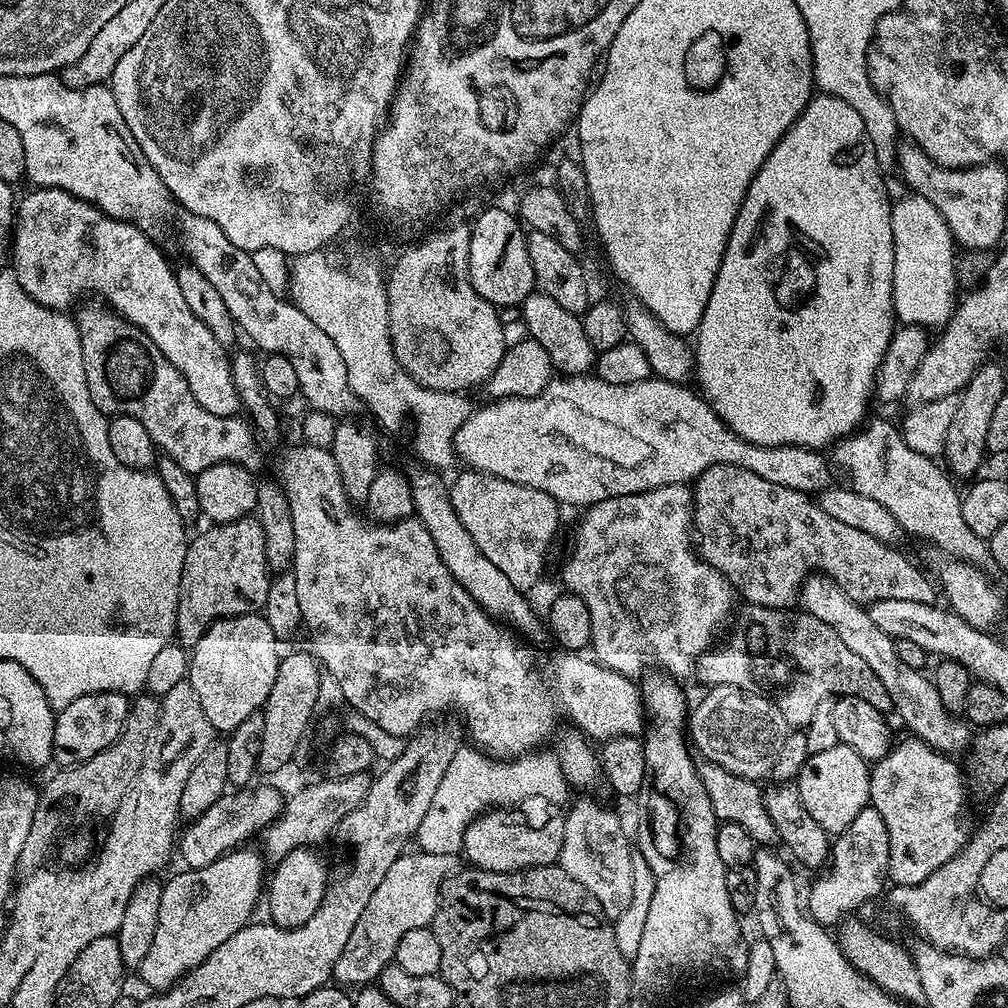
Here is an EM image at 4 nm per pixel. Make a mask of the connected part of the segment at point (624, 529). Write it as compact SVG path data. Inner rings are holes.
M671 484L670 486L662 486L661 488L655 488L654 490L650 490L649 492L639 492L638 494L630 494L629 496L612 496L608 500L603 500L602 502L598 502L597 504L591 505L587 509L588 512L584 517L580 520L580 525L576 528L576 541L572 544L572 553L568 556L568 561L564 564L564 584L569 593L574 596L580 596L582 598L582 602L586 602L586 610L590 610L590 626L592 627L592 642L590 645L591 655L595 660L598 661L602 666L606 666L610 670L614 670L618 674L622 674L623 676L631 676L633 678L639 677L639 672L643 670L647 664L661 664L662 667L665 668L667 675L672 678L680 678L676 676L689 676L693 675L696 661L700 659L701 656L704 655L705 652L709 651L713 647L714 641L712 639L716 636L716 631L719 630L720 627L723 626L724 623L729 620L733 615L732 612L732 603L735 600L738 600L737 593L734 591L732 587L732 583L729 582L727 578L723 576L718 570L714 570L714 566L710 566L706 561L700 559L695 547L694 547L694 536L693 536L693 527L692 527L692 489L688 484Z

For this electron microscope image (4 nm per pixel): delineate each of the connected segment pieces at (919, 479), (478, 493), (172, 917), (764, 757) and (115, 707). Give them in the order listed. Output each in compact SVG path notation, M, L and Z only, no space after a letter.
M869 419L855 434L836 441L830 452L830 460L837 469L844 468L848 475L847 487L858 494L866 494L866 498L874 498L882 502L894 514L905 533L913 532L924 540L929 540L936 548L945 552L945 557L954 560L964 560L968 564L984 566L989 563L988 541L985 537L974 534L962 516L961 493L956 493L953 477L943 467L936 465L937 461L926 454L918 454L906 446L901 429L896 428L888 420Z
M464 470L464 473L456 481L451 481L450 491L454 510L458 514L458 518L462 518L462 526L466 526L466 530L470 530L470 538L474 538L478 550L482 550L482 554L486 554L486 558L490 558L490 562L494 562L494 566L498 566L498 570L502 570L502 574L506 574L506 578L510 578L511 584L518 591L525 594L531 593L531 588L539 582L540 575L544 572L544 555L548 552L548 543L555 538L556 531L560 528L560 511L562 511L562 508L558 501L542 490L534 490L530 486L522 486L518 482L506 482L506 478L498 478L494 474L486 474L475 470Z
M241 846L210 866L188 868L163 881L158 928L138 969L148 990L172 988L253 919L252 911L266 888L266 860L257 849L256 853L248 847L252 846Z
M729 684L715 685L705 692L708 693L694 704L686 721L691 745L697 753L700 751L704 755L707 763L722 766L724 770L730 770L730 774L738 774L747 780L763 781L763 776L771 773L774 758L778 758L778 750L782 750L782 742L786 742L790 731L786 718L782 718L782 710L766 696L749 694Z
M95 692L59 709L54 722L53 761L60 766L71 766L94 758L94 754L102 754L102 750L106 750L106 746L110 746L118 734L122 734L129 703L129 697L123 692Z

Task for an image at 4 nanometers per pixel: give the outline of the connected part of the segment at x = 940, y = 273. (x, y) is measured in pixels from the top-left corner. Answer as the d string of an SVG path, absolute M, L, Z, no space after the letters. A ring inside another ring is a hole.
M909 191L899 201L893 203L890 214L890 230L894 230L894 278L892 279L892 311L895 319L904 326L943 326L956 310L958 295L958 258L957 247L952 239L952 232L946 226L938 206L922 198L918 193Z

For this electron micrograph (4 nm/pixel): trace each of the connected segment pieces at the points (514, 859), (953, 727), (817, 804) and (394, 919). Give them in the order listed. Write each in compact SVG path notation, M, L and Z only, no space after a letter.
M544 798L537 799L532 806L532 824L516 806L483 812L464 832L462 852L466 860L468 855L467 863L486 872L513 872L557 863L562 850L565 813L562 808L560 812L556 802Z
M827 574L805 576L804 585L800 587L798 604L803 611L809 612L814 618L833 628L838 638L842 638L843 644L854 654L858 654L858 658L862 658L862 662L866 662L866 666L870 666L874 674L878 674L878 682L882 682L882 686L886 686L886 692L890 694L895 715L900 715L915 739L926 742L945 754L964 754L969 751L969 725L957 713L942 706L941 695L923 671L902 662L896 653L896 640L878 630L874 622L870 622L865 605L850 598L850 594L843 592Z
M841 743L835 744L831 750L811 753L794 783L802 794L802 806L806 806L814 822L818 822L818 826L822 826L822 830L829 834L844 832L846 826L850 826L850 822L854 822L854 818L858 818L858 814L862 814L862 810L869 807L874 796L874 777L870 771L869 761L860 757L850 746Z
M405 851L394 866L386 870L386 878L382 878L366 910L362 910L362 918L358 918L358 926L354 926L354 934L350 934L350 942L346 942L346 950L342 950L342 958L338 958L332 971L335 983L368 986L380 977L384 967L395 961L398 942L402 942L403 936L410 930L431 925L440 905L444 879L461 867L460 860L459 855Z

